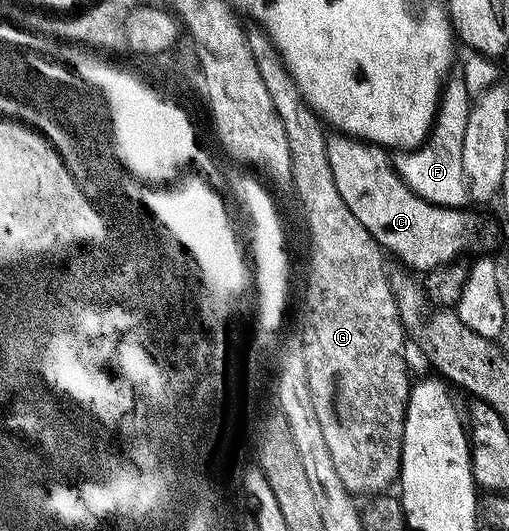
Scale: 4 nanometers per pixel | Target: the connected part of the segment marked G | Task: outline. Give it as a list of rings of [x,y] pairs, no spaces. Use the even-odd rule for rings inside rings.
[[[257,33],[249,35],[252,56],[288,136],[292,186],[298,189],[298,202],[302,205],[306,230],[310,233],[310,259],[306,262],[306,319],[302,322],[300,341],[304,364],[308,364],[308,392],[312,396],[312,408],[316,408],[316,420],[320,420],[320,432],[324,432],[324,444],[328,444],[328,452],[332,452],[332,464],[342,487],[354,496],[382,492],[390,488],[393,482],[395,485],[399,481],[402,469],[404,420],[412,385],[412,377],[406,371],[406,358],[402,355],[402,349],[408,346],[408,335],[398,315],[384,251],[368,228],[352,216],[348,204],[344,204],[336,189],[336,179],[332,177],[332,167],[328,164],[327,127],[307,104],[281,54],[275,50],[274,43],[265,33]]]

